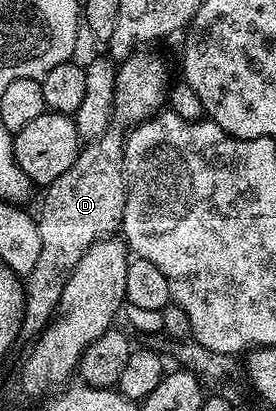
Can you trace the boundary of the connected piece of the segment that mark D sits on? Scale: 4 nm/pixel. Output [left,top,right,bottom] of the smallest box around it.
[22,127,126,338]

